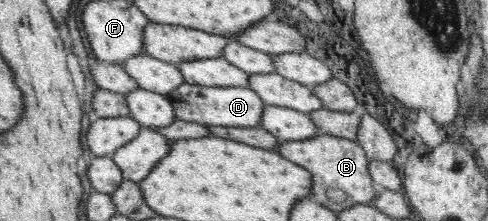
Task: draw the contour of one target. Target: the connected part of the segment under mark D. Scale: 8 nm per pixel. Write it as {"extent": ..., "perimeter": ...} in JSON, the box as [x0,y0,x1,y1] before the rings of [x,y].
{"extent":[167,81,263,128],"perimeter":[[[184,81],[167,95],[178,120],[226,128],[256,128],[262,124],[263,100],[249,87],[207,87]]]}

